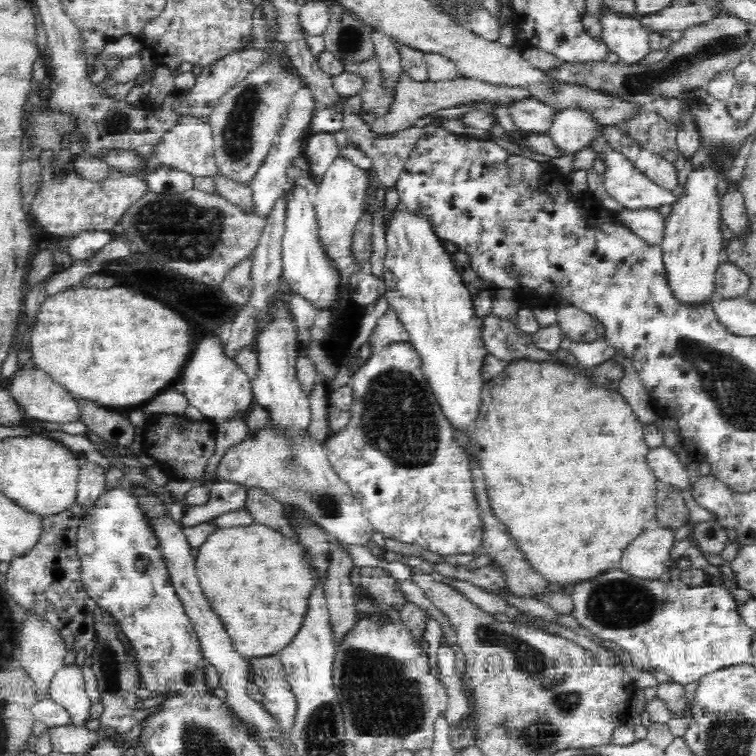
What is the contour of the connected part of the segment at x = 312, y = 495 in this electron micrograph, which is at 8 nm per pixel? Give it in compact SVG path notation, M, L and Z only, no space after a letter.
M269 419L253 429L248 426L246 438L228 446L225 453L216 470L221 481L259 488L264 496L300 512L340 542L366 545L371 539L374 530L364 516L363 506L332 467L324 442L314 440L306 427L292 429Z

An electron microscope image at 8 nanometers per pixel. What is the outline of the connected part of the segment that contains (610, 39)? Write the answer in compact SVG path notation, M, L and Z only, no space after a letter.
M606 13L600 18L604 27L604 42L607 50L615 52L627 65L643 64L651 50L649 32L636 17Z

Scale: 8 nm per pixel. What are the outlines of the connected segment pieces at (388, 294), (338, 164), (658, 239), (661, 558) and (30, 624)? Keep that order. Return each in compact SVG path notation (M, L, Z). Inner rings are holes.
M401 202L397 208L394 208L394 210L388 214L388 220L385 222L385 239L387 242L387 251L385 253L383 276L381 278L384 280L384 300L388 303L389 309L396 313L398 321L400 321L402 327L404 327L404 331L408 333L409 344L414 348L414 351L418 353L419 359L421 360L421 370L424 374L424 379L432 389L436 400L440 403L446 418L451 422L454 428L468 431L474 424L481 401L481 388L485 384L481 374L485 356L489 353L485 347L485 343L483 342L485 320L478 317L475 298L468 290L467 284L464 284L462 274L458 272L458 269L456 269L456 263L454 263L454 259L452 259L452 253L446 250L444 240L442 240L438 236L438 233L436 233L436 229L434 228L434 225L432 225L432 221L428 215L423 212L412 211Z
M342 130L335 132L333 137L337 144L337 153L322 178L314 208L316 209L316 217L318 217L319 232L322 235L324 245L326 245L328 255L336 260L349 254L349 242L353 228L362 216L361 208L366 195L367 171L356 166L354 160L344 154L344 150L348 146L345 132Z
M657 209L626 210L619 212L624 226L642 239L648 246L661 246L665 232L666 218Z
M647 526L625 548L620 568L641 580L658 580L667 571L666 562L674 546L676 533L668 526Z
M28 613L19 645L21 648L19 661L25 673L32 679L35 694L48 697L52 679L56 672L65 666L64 641L46 620Z

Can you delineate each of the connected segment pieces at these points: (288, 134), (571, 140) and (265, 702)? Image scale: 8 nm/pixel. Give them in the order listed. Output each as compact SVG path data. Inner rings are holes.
M302 86L302 88L294 93L292 103L287 110L287 115L282 128L280 128L280 132L278 132L277 137L272 141L266 156L258 165L256 172L247 182L251 190L251 202L255 207L255 213L258 215L258 218L262 220L268 218L276 197L290 184L288 183L289 180L286 175L286 168L292 163L291 159L293 157L302 154L302 149L306 142L305 130L312 118L315 108L316 106L312 95L306 87Z
M572 105L559 110L548 134L558 147L580 152L596 138L603 138L605 127L594 112L580 105Z
M277 656L254 659L248 663L256 671L254 680L263 694L260 702L263 711L275 722L279 732L289 738L294 728L298 701L286 680L283 666Z

